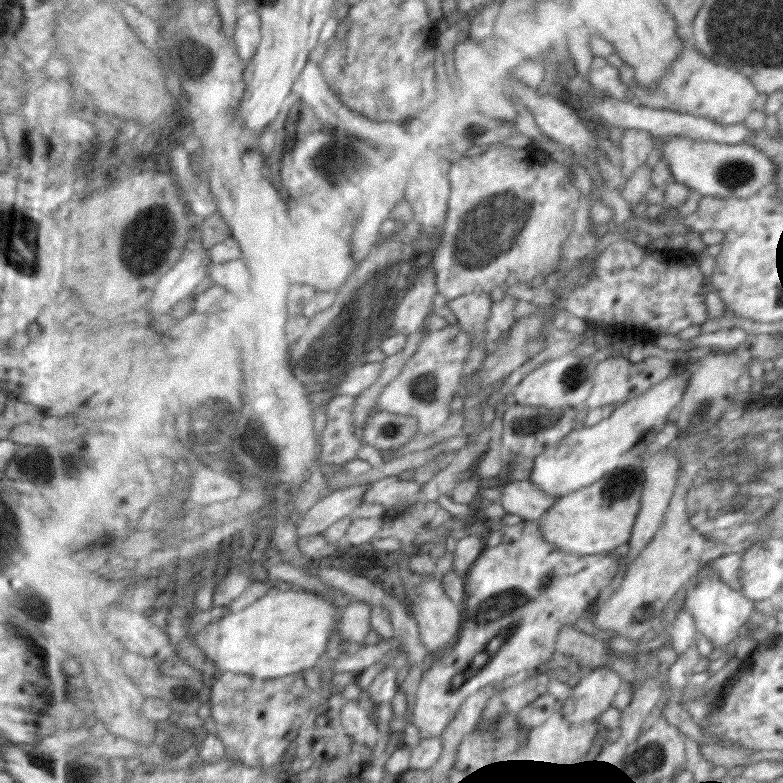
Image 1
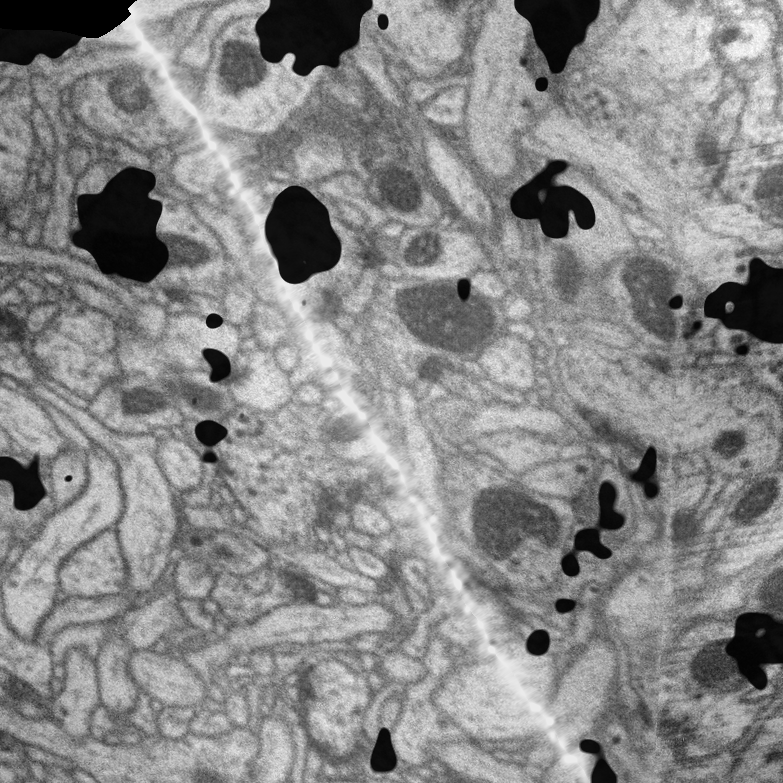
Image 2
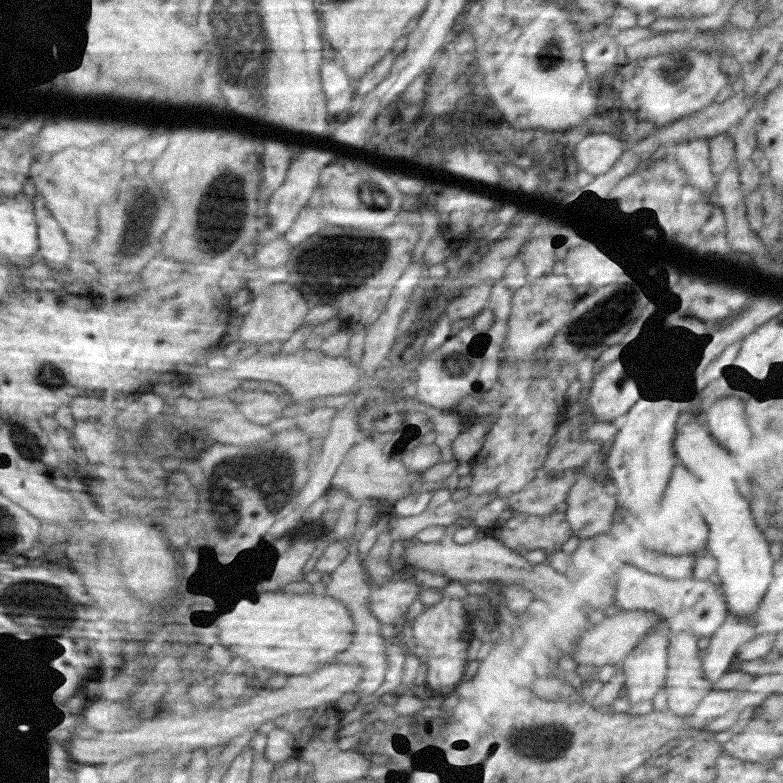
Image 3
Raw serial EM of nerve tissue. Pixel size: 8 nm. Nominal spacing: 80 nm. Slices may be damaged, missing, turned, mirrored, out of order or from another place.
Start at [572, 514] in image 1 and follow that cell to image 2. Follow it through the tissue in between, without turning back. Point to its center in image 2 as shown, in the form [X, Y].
[95, 570]

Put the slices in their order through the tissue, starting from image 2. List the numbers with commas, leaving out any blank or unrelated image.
2, 3, 1

